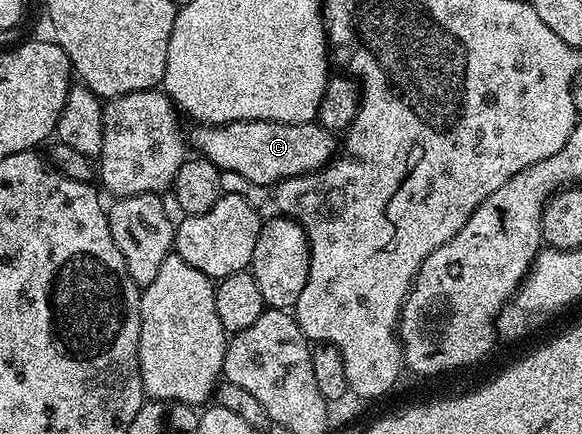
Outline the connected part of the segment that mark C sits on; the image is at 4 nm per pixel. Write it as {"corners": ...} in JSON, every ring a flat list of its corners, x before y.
{"corners":[[316,120,307,123,279,123,278,121,232,121,226,125,202,125,192,126,187,141,193,145,200,156,206,157,215,167,226,173,234,173,243,179,247,179,256,185,276,187,281,181,291,179,295,175,313,173,317,169,329,164,339,149,339,141,335,138,334,130,325,129,317,124]]}

